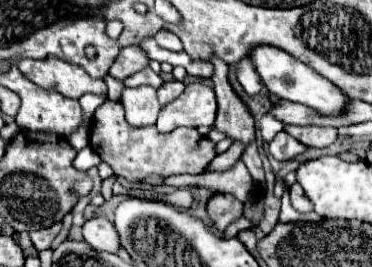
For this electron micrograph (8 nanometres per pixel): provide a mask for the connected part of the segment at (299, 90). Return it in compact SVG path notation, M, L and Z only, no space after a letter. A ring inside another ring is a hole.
M260 44L260 46L254 46L248 52L248 58L252 58L252 64L256 66L256 72L260 74L268 92L272 92L272 94L276 94L284 100L310 106L316 112L326 114L326 116L344 112L344 106L348 104L348 98L340 90L336 90L336 86L332 82L328 82L326 78L316 74L310 66L306 66L298 58L290 56L288 52L284 52L280 48L274 48L274 46L268 46L268 44Z

